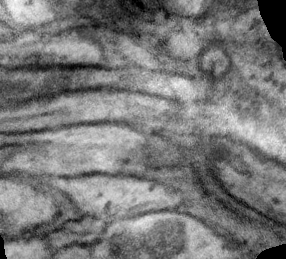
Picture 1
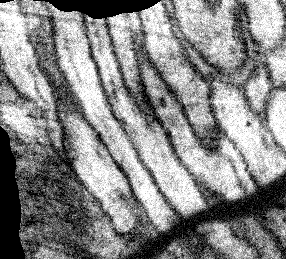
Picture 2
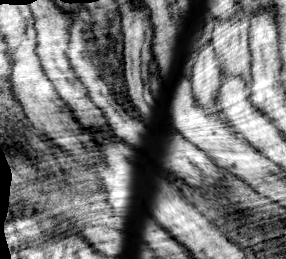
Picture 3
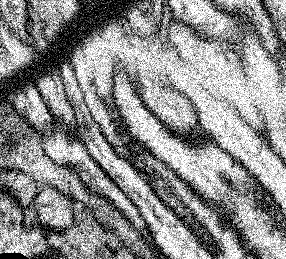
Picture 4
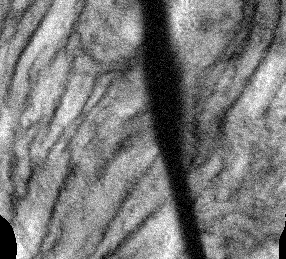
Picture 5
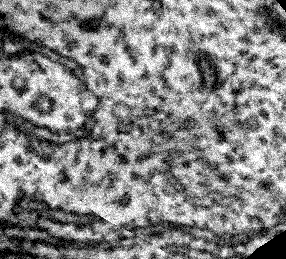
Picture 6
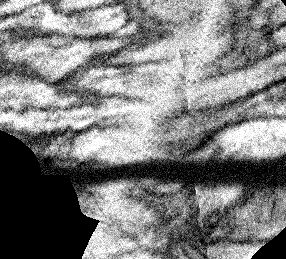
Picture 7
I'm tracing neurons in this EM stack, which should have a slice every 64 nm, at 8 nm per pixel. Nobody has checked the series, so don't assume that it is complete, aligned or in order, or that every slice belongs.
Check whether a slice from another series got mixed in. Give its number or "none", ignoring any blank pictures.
6

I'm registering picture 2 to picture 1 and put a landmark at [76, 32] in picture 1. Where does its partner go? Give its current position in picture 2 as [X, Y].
[72, 155]

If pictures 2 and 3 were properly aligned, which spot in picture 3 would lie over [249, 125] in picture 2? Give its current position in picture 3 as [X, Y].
[187, 96]

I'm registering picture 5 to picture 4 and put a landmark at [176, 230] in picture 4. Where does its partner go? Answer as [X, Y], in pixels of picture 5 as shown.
[146, 238]

